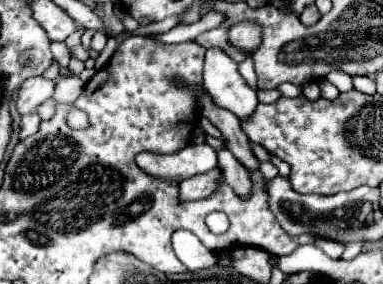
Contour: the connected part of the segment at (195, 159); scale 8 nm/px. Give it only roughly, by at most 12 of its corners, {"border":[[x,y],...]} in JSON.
{"border":[[190,143],[174,155],[138,153],[150,175],[184,181],[216,167],[218,153]]}

